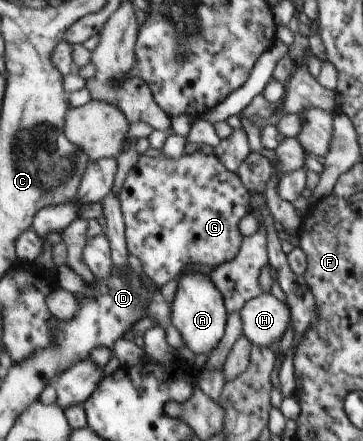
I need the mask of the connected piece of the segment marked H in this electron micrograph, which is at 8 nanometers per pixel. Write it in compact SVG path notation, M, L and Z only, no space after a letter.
M259 294L240 309L242 333L255 346L269 348L278 345L290 325L287 304L271 294Z

